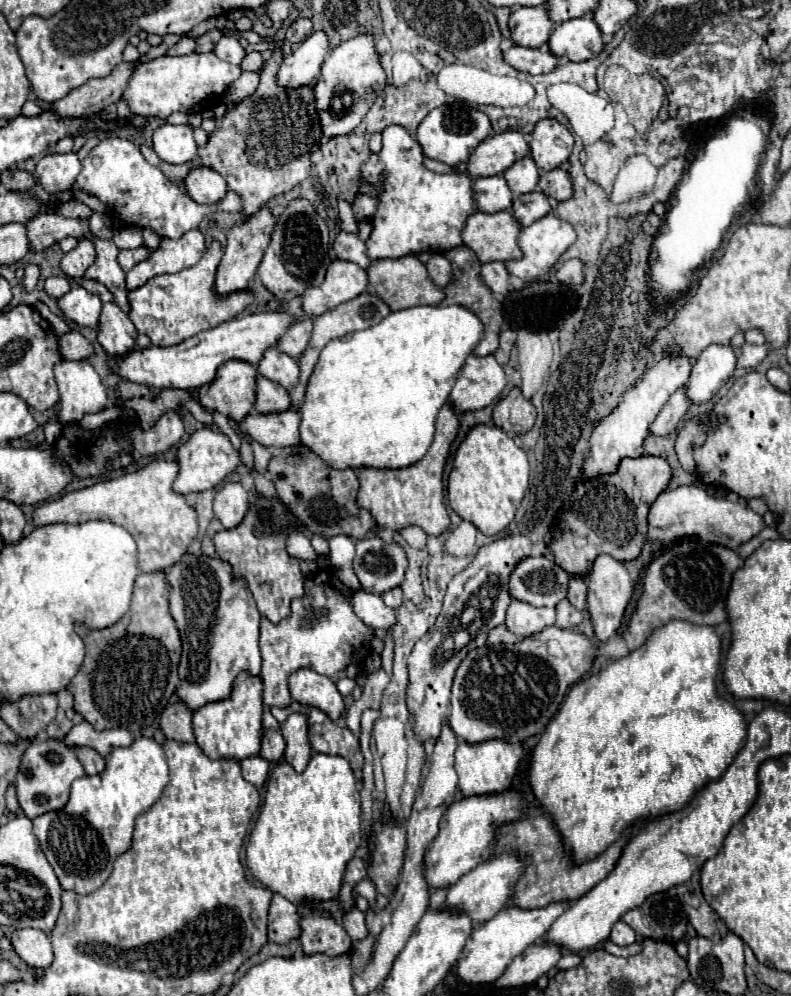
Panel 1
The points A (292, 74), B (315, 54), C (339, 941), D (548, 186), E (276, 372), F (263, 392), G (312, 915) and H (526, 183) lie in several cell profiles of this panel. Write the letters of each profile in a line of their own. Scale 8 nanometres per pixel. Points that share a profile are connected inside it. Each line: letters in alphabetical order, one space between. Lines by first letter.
A B
C G
D
E
F
H

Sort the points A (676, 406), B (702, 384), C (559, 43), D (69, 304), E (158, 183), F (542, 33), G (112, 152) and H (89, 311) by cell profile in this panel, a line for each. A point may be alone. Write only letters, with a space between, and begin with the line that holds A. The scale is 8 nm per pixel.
A
B
C
D H
E G
F

